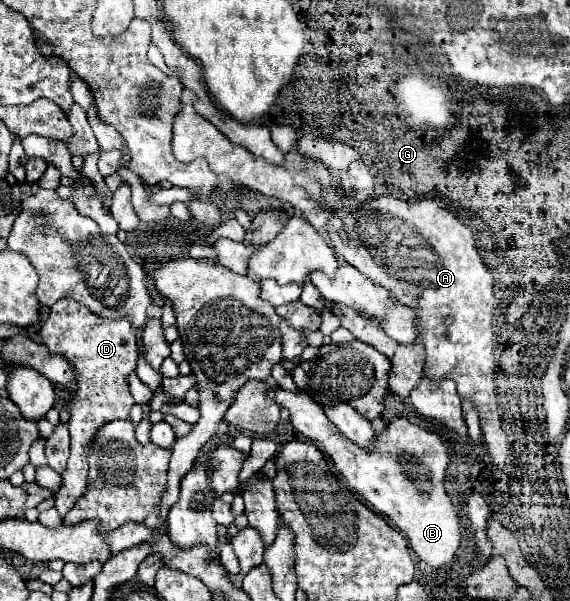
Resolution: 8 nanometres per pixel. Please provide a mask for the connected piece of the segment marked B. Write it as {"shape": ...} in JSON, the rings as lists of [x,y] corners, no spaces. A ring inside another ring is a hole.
{"shape":[[[274,388],[276,404],[290,412],[292,426],[306,438],[322,446],[338,472],[348,484],[380,514],[392,520],[400,532],[406,534],[412,550],[420,560],[432,568],[450,562],[460,546],[460,512],[444,490],[444,472],[448,466],[448,452],[434,432],[410,424],[408,420],[394,420],[370,450],[354,446],[304,392],[288,392]]]}

